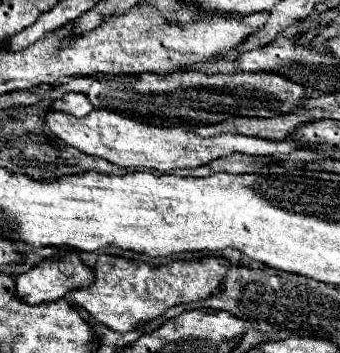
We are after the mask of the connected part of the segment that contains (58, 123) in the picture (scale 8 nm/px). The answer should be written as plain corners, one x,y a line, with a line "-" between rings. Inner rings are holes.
93,109
87,117
71,117
67,113
59,111
49,111
45,115
45,125
49,131
65,141
67,145
89,153
103,157
115,165
121,167
147,167
147,169
157,169
157,171
171,171
177,167
201,167
217,157
227,157
235,151
247,153
247,155
287,155
299,143
293,141
265,141
265,139
255,139
255,137
245,137
245,135
215,135
215,137
199,137
191,129
183,127
155,127
155,125
145,125
135,119
127,119
123,115
105,111
105,109

